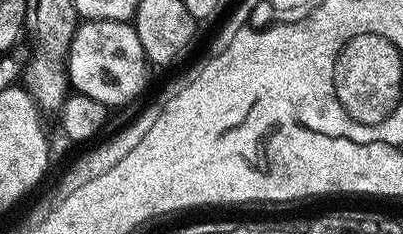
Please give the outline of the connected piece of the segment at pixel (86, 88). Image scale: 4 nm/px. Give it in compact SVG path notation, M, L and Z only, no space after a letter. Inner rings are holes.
M96 19L80 22L75 28L71 49L67 52L67 78L70 86L78 94L93 97L93 101L101 101L107 104L108 108L115 109L122 103L133 102L146 89L147 78L151 75L150 70L152 71L152 68L149 66L145 49L130 22L118 23L108 19Z

